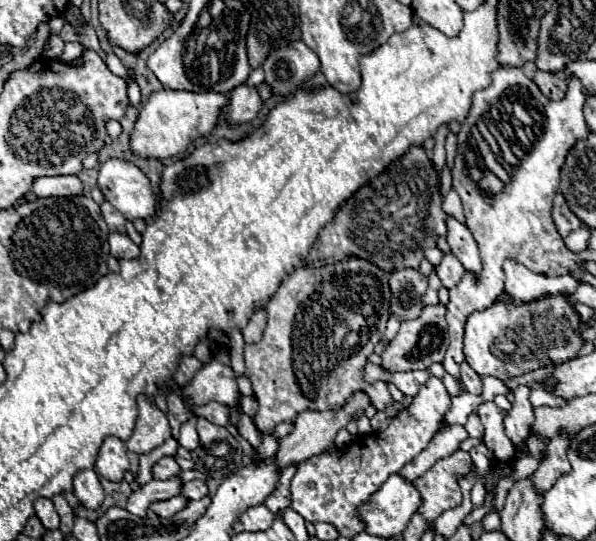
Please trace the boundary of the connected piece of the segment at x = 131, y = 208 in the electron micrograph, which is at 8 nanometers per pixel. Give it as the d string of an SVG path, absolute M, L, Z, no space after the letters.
M107 160L99 168L99 188L109 204L127 220L151 218L155 198L145 174L125 160Z

